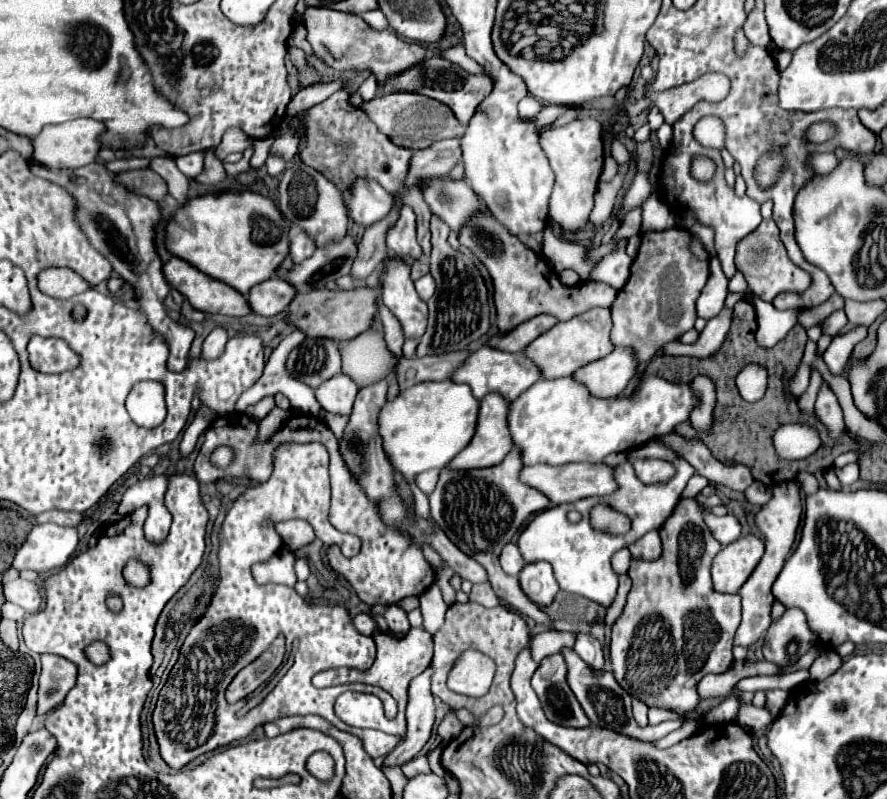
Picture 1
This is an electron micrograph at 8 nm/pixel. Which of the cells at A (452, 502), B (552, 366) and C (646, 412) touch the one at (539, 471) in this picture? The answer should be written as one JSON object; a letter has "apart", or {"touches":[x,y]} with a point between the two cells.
{"A":{"touches":[533,487]},"B":"apart","C":{"touches":[562,464]}}

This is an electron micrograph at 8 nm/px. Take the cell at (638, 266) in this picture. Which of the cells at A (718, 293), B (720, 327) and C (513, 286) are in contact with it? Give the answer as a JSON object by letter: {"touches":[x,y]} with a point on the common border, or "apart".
{"A":{"touches":[702,287]},"B":{"touches":[668,343]},"C":{"touches":[614,299]}}

